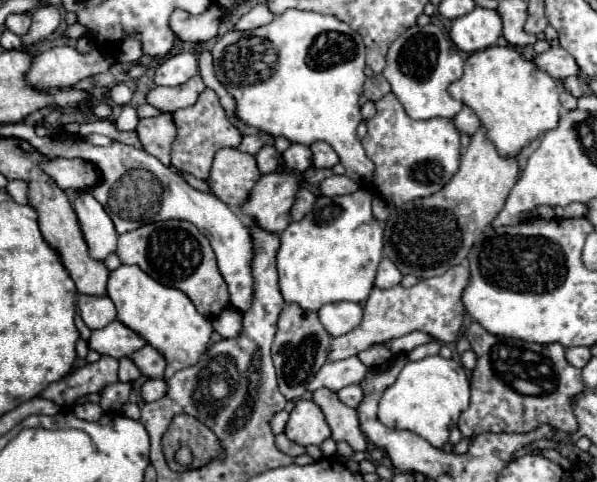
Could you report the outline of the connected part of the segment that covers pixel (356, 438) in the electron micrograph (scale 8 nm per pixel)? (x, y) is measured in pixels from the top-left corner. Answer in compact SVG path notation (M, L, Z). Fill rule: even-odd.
M319 389L317 393L313 393L313 401L325 413L327 425L331 427L331 439L335 443L345 441L345 443L351 445L353 451L365 451L367 439L359 429L355 409L349 409L347 405L341 405L341 401L337 401L337 395L329 389Z

